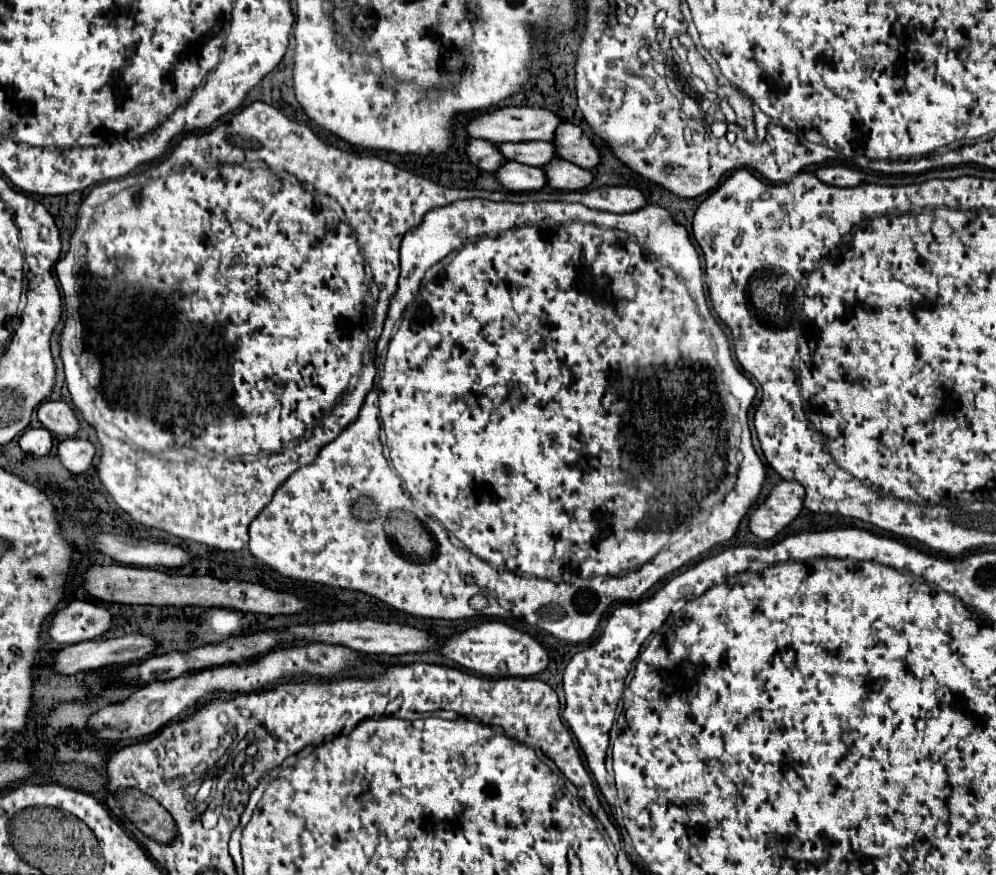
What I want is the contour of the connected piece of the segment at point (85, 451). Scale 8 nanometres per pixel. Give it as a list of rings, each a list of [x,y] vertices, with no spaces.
[[[66,438],[58,446],[58,456],[72,474],[82,474],[92,466],[92,460],[96,456],[96,446],[90,440]]]

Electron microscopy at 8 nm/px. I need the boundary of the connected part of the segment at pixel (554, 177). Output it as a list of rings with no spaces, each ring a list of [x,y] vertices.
[[[552,160],[546,168],[544,168],[546,176],[548,176],[548,186],[556,188],[556,190],[584,190],[592,184],[594,174],[590,170],[584,170],[568,160]]]

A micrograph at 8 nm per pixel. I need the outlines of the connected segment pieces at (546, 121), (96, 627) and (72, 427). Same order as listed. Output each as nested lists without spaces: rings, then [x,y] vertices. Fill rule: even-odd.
[[[506,106],[506,108],[498,108],[492,112],[484,112],[480,116],[476,116],[470,124],[468,124],[468,134],[472,138],[484,138],[484,140],[492,140],[496,144],[500,142],[520,142],[520,140],[552,140],[552,132],[556,132],[556,124],[562,124],[564,120],[544,108],[514,108],[514,106]]]
[[[76,600],[54,616],[50,636],[60,644],[76,644],[98,638],[112,628],[114,618],[108,608],[86,600]]]
[[[46,400],[38,410],[38,420],[42,422],[44,428],[48,428],[52,434],[58,434],[58,436],[64,436],[64,434],[74,436],[80,430],[80,422],[72,406],[66,402]]]

